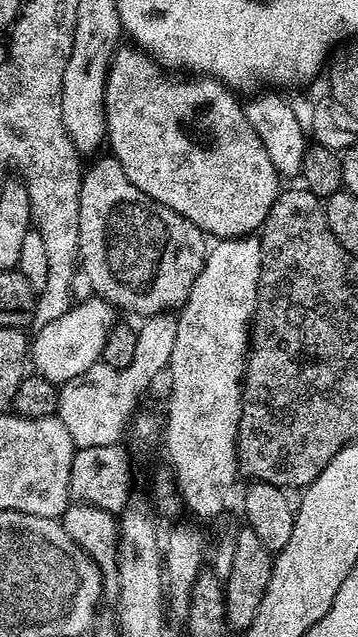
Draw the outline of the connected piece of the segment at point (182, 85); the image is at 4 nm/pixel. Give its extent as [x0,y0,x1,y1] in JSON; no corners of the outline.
[105,44,279,239]

